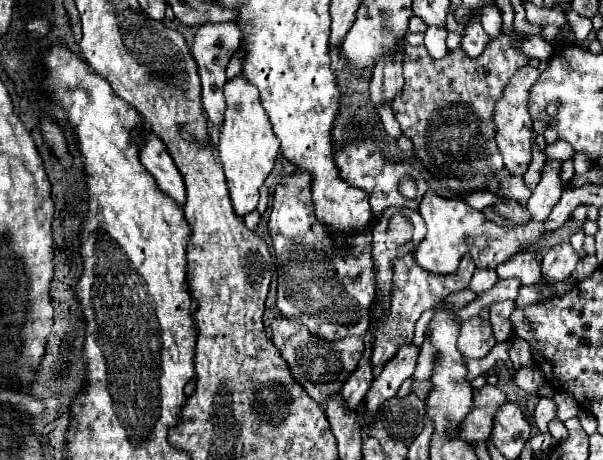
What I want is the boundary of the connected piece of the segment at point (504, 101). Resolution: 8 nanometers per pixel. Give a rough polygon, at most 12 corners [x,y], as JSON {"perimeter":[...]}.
{"perimeter":[[519,68],[495,108],[505,168],[523,176],[531,162],[529,88],[539,70]]}

